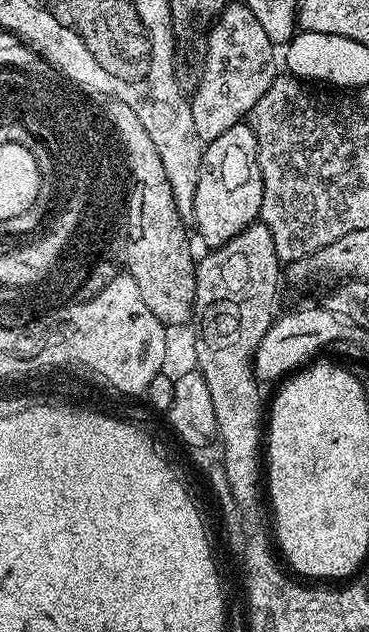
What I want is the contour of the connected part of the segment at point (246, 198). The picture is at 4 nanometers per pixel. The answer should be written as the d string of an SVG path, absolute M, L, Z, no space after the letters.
M247 123L230 126L226 134L207 141L204 167L196 183L191 219L209 249L219 248L243 228L257 223L262 206L262 174L256 157L256 139Z

